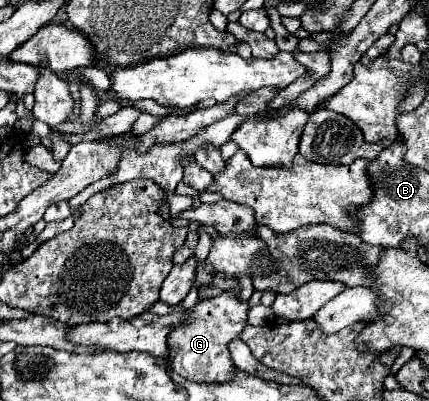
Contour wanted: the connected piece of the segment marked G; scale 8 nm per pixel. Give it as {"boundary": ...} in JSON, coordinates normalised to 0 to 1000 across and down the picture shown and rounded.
{"boundary":[[[524,726],[492,746],[464,746],[445,771],[427,781],[417,815],[399,820],[394,860],[413,885],[403,885],[399,920],[417,925],[441,950],[455,955],[524,955],[543,935],[543,900],[534,885],[534,850],[552,845],[576,810],[580,761],[562,756],[543,726]]]}

